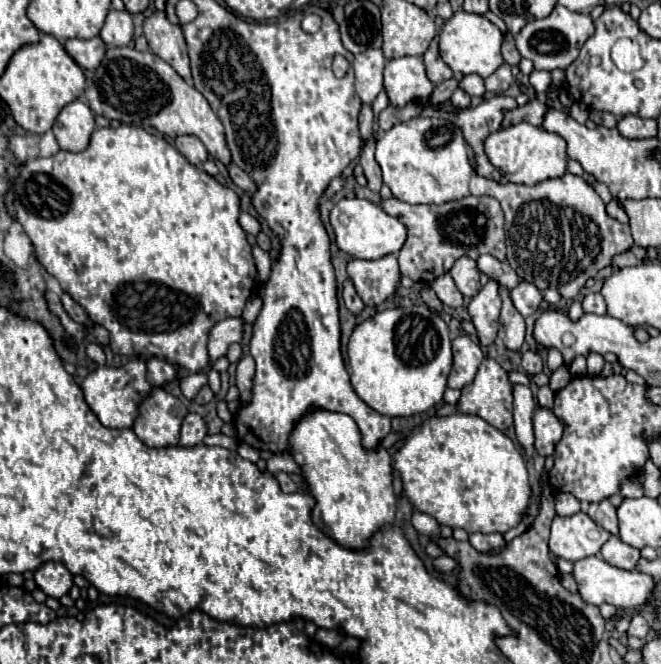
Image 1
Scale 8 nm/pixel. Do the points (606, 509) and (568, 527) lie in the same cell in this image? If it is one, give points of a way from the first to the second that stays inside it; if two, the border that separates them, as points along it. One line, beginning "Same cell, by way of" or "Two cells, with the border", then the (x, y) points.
Two cells, with the border (585, 510), (587, 515), (594, 522), (596, 522), (598, 526), (604, 528), (604, 530), (606, 530), (606, 532), (609, 532), (611, 535)

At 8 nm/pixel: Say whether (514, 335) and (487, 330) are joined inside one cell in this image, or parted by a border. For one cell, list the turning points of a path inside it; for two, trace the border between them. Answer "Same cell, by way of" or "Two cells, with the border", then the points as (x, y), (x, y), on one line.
Two cells, with the border (497, 337), (499, 332), (499, 319), (501, 314), (501, 307), (503, 304), (503, 300), (500, 294), (501, 286)

